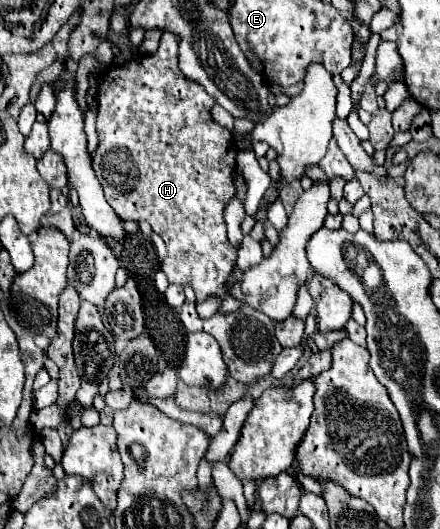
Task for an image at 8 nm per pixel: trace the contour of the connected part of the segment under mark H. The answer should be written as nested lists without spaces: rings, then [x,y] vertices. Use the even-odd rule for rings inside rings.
[[[164,31],[156,53],[142,55],[120,67],[112,67],[102,75],[102,83],[96,95],[96,131],[100,145],[94,153],[92,167],[114,213],[128,221],[148,221],[154,233],[162,237],[168,251],[166,259],[162,261],[162,271],[166,273],[168,281],[190,285],[198,303],[206,301],[208,297],[218,297],[218,313],[226,315],[240,309],[242,305],[226,287],[228,277],[236,265],[238,251],[228,243],[224,223],[224,209],[236,195],[232,173],[236,167],[234,157],[238,149],[232,141],[232,133],[218,125],[210,115],[210,107],[216,101],[204,91],[200,83],[186,79],[180,71],[176,63],[176,43],[180,43],[180,37],[176,33]]]

